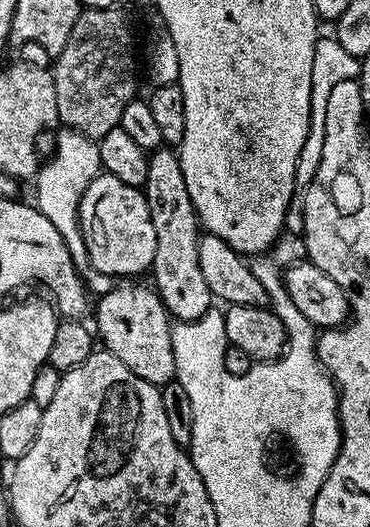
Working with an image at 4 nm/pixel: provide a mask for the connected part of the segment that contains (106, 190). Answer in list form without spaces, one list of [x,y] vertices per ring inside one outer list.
[[[104,172],[95,176],[77,205],[81,235],[87,246],[89,265],[110,276],[141,274],[155,260],[155,227],[151,225],[151,208],[147,208],[144,189],[123,184],[116,176]]]

